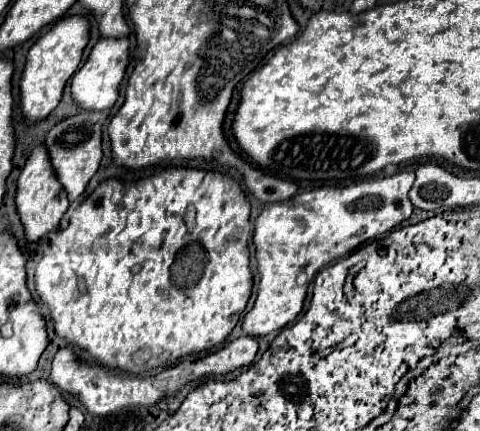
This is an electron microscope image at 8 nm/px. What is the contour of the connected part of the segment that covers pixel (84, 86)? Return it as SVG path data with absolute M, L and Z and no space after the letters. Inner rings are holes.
M127 37L99 39L99 43L91 49L91 55L85 61L85 65L71 79L73 99L83 109L111 109L119 97L119 85L123 81L127 65L129 65L129 39Z

